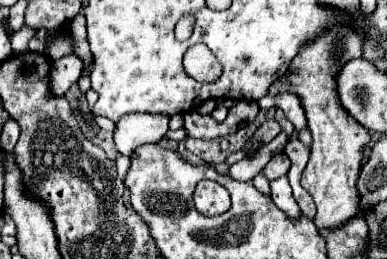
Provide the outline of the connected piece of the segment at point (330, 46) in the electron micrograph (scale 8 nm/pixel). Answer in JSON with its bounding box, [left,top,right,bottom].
[269,24,371,228]

